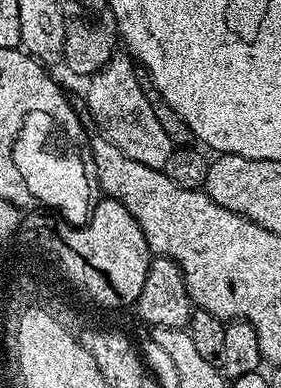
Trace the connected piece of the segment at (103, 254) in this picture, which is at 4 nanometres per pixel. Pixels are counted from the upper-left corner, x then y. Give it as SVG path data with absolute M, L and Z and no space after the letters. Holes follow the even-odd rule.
M99 200L94 206L90 222L94 225L92 229L98 231L98 235L96 235L98 237L98 241L96 241L96 261L94 263L96 263L98 269L106 271L112 277L110 283L118 291L116 297L124 297L122 305L116 303L116 311L123 307L133 306L138 300L140 291L144 287L144 279L150 270L152 260L150 245L144 239L136 219L132 219L132 215L119 201ZM100 229L102 229L102 235L100 235Z

